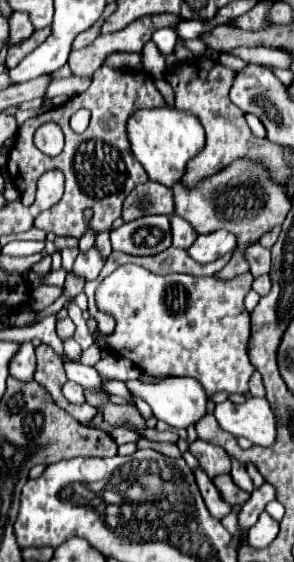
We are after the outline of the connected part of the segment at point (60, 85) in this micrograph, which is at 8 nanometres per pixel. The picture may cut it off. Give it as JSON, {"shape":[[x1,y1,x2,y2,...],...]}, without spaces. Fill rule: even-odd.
{"shape":[[70,76,64,80,54,80,48,90,46,90,46,98,42,102,44,108,52,108,52,98,66,94,66,96,74,96,80,94,82,90,86,90,90,86,90,78,78,78,78,76]]}

